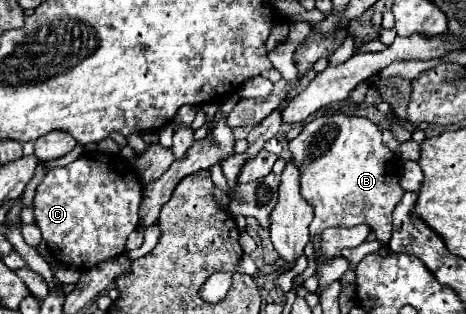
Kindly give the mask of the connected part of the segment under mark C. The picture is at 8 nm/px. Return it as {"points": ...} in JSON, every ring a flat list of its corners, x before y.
{"points":[[96,151,80,155,66,167,52,167,36,189,32,209,52,255,60,263,70,263,84,271,124,253,126,239,140,221,140,203,142,183,130,163,120,155]]}

